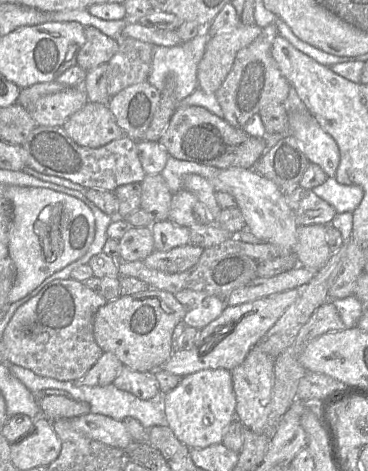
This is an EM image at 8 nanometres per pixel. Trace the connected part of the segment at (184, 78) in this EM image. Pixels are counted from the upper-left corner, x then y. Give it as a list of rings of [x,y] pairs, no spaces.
[[[207,28],[190,41],[176,46],[153,46],[151,70],[147,81],[160,92],[165,79],[175,79],[175,98],[178,103],[198,88],[197,70],[211,38]]]

